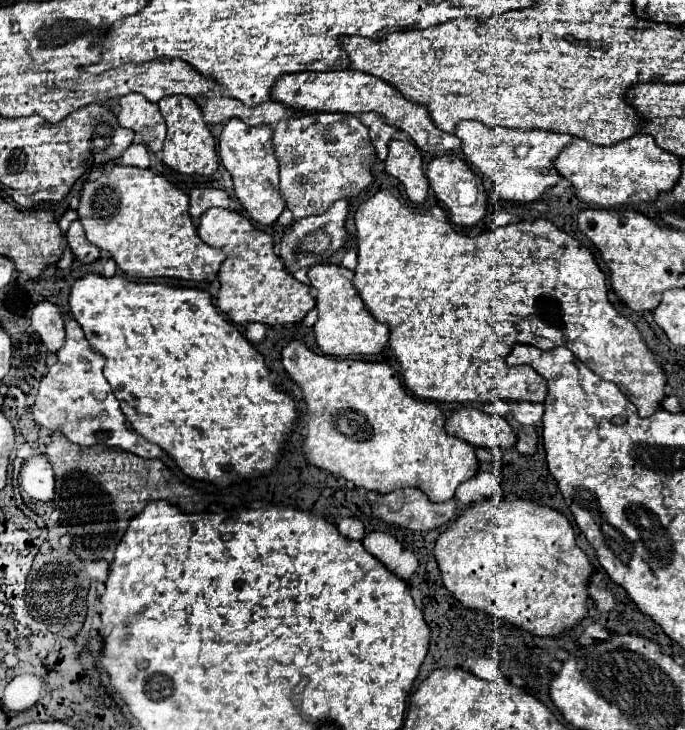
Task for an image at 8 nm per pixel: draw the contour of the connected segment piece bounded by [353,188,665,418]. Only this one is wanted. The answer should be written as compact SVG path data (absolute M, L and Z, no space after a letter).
M389 188L389 190L381 190L375 196L371 196L369 200L365 200L357 212L355 212L355 226L357 226L357 268L355 268L355 276L353 276L353 286L359 292L361 300L365 302L367 310L373 314L375 320L389 324L389 348L395 354L399 366L401 366L401 374L403 374L403 382L405 386L419 398L429 398L429 400L439 400L439 402L495 402L495 400L527 400L527 402L543 402L545 394L547 394L547 384L543 378L539 378L539 374L531 368L531 366L509 366L505 364L507 354L511 352L513 344L533 344L545 350L553 350L557 346L565 346L569 348L589 370L597 372L597 376L601 376L603 380L615 382L625 396L637 406L639 416L651 416L665 392L665 374L663 370L653 362L639 330L627 320L623 318L615 306L609 302L607 298L607 284L605 284L605 274L599 270L593 254L589 248L585 248L579 240L575 240L573 236L561 232L553 222L537 218L533 222L517 222L517 224L509 224L503 228L495 228L491 232L483 232L479 236L465 236L465 234L457 234L453 230L453 226L449 224L445 212L439 206L433 206L427 212L413 212L407 206L401 204L401 192L397 188Z

